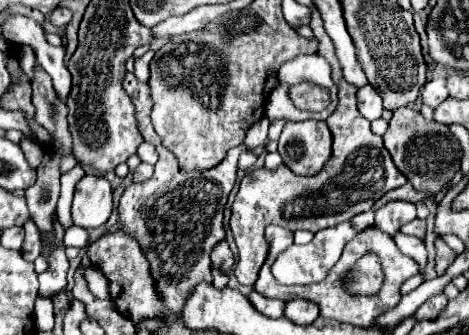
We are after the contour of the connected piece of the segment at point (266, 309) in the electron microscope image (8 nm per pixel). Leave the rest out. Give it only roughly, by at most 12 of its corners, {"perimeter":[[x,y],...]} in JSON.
{"perimeter":[[249,294],[253,308],[269,318],[283,316],[281,300]]}

